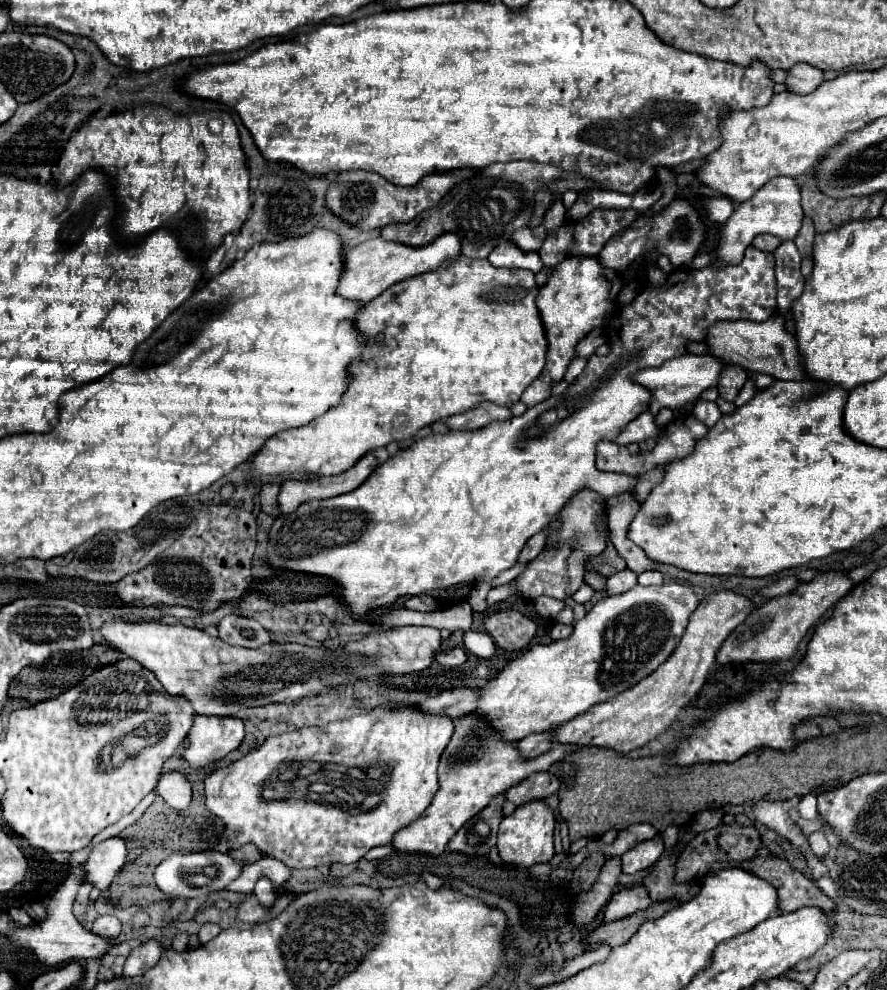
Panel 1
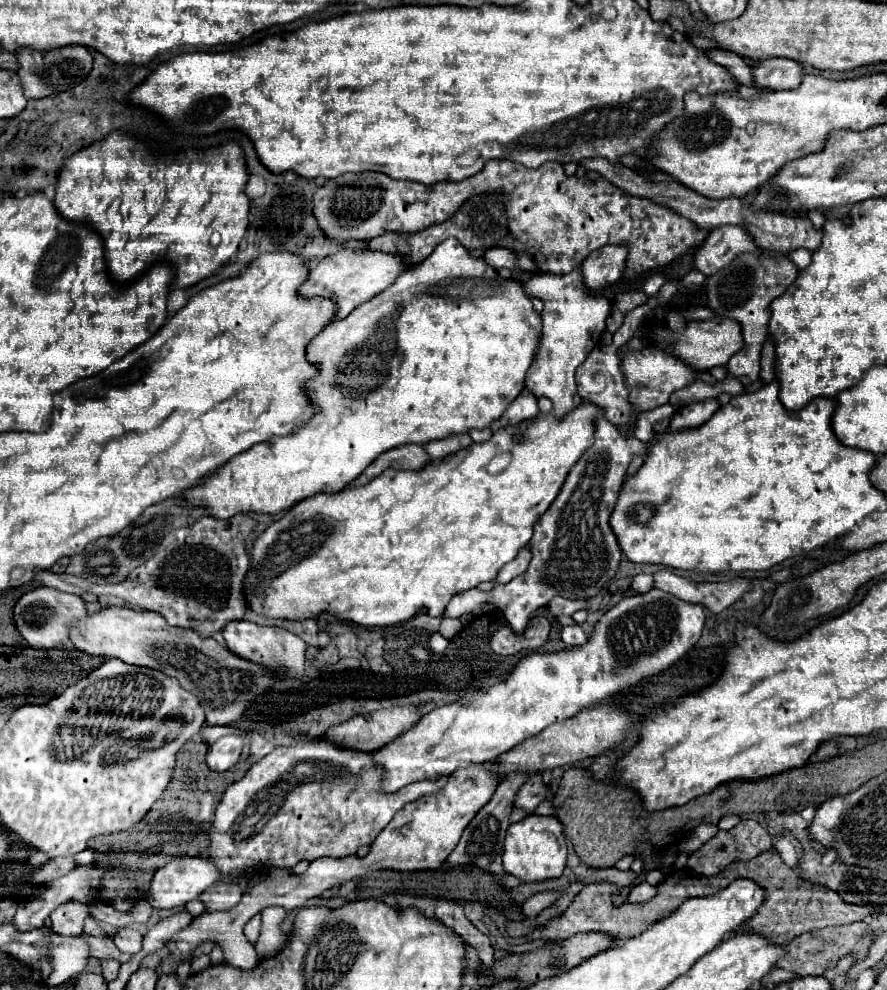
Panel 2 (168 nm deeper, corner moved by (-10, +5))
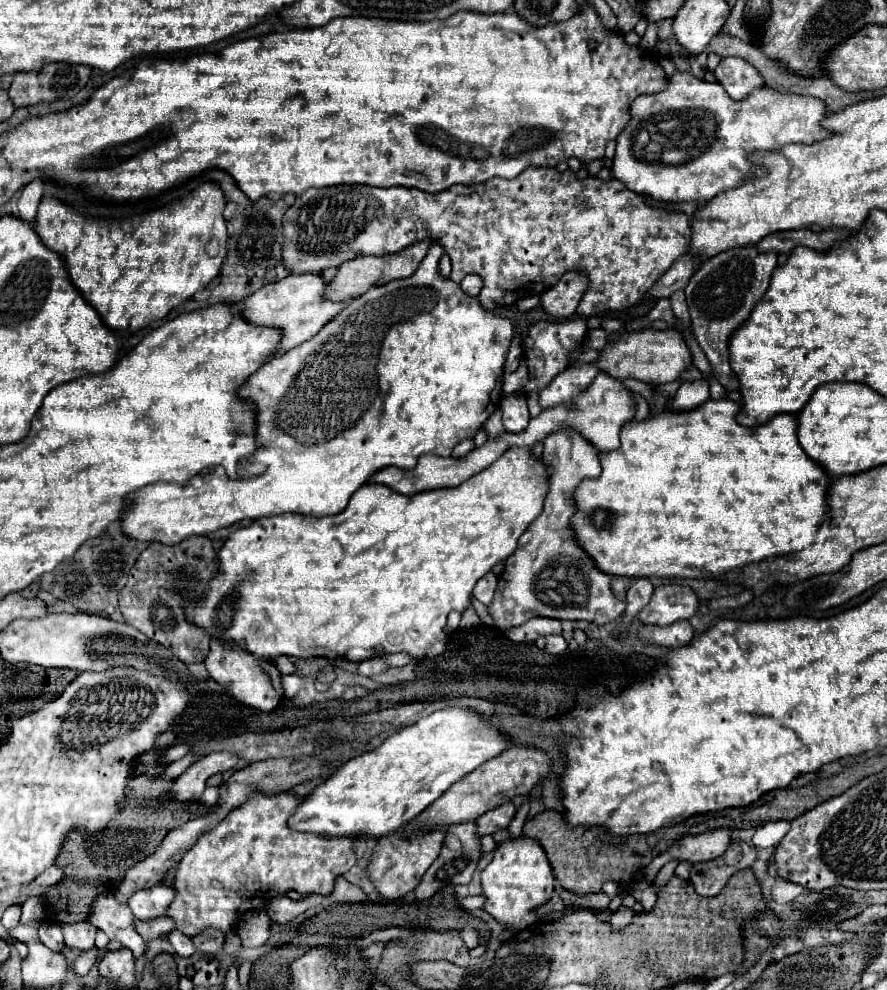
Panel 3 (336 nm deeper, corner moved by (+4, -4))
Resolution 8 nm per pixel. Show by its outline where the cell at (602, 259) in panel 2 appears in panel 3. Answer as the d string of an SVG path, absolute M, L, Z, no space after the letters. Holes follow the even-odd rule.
M570 271L570 275L562 275L562 279L542 293L540 305L542 309L556 317L556 319L568 319L576 313L576 307L586 291L588 279L576 271Z

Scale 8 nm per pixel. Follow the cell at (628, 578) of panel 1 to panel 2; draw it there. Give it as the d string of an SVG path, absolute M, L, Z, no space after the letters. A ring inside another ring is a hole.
M638 574L632 578L632 584L630 584L634 592L644 592L644 590L650 590L652 586L654 586L654 580L650 574Z

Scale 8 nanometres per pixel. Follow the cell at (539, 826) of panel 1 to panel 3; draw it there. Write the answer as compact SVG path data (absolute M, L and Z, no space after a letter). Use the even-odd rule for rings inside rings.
M518 837L500 843L494 849L492 863L482 871L482 891L486 897L484 911L488 911L498 923L504 923L506 929L520 931L540 921L536 909L550 901L554 893L554 873L538 841Z

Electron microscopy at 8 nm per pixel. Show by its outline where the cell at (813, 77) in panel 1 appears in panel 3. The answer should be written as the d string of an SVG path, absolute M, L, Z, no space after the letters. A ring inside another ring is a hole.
M740 57L722 59L714 69L714 77L734 101L744 99L752 89L764 87L760 73Z

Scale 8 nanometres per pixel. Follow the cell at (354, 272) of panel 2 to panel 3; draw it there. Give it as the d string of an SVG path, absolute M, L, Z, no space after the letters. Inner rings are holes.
M318 273L288 275L276 283L270 283L258 289L254 295L246 297L246 301L242 303L242 315L246 315L250 323L258 323L260 327L280 327L282 345L278 347L278 351L274 351L274 355L278 355L316 335L330 319L334 319L334 315L338 315L350 303L350 301L344 301L344 303L326 301L322 297L324 289L326 289L326 283L322 281Z

